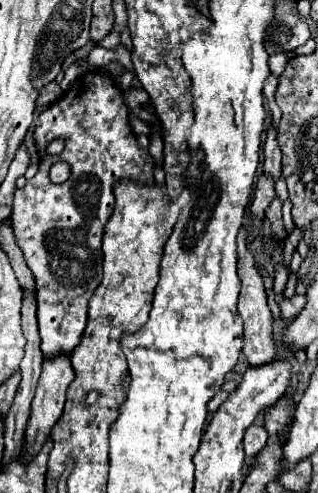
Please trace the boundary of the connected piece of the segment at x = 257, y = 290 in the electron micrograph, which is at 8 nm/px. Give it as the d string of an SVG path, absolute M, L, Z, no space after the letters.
M243 227L237 235L237 253L239 253L239 277L241 277L241 293L239 293L239 313L245 323L245 337L243 337L243 355L249 363L249 367L259 367L263 363L269 363L277 359L277 345L273 337L273 315L267 307L267 295L263 289L263 279L259 271L255 269L255 257L247 249L247 229Z

